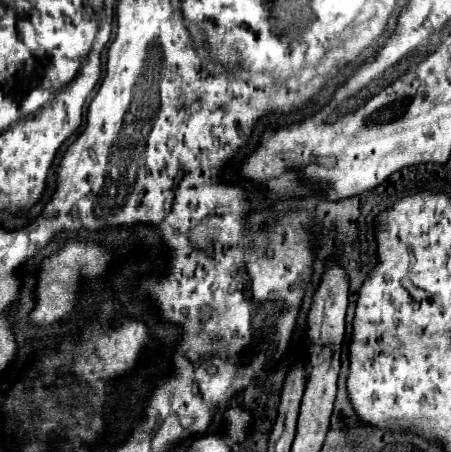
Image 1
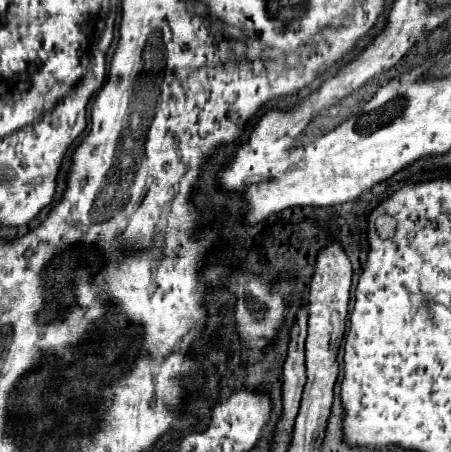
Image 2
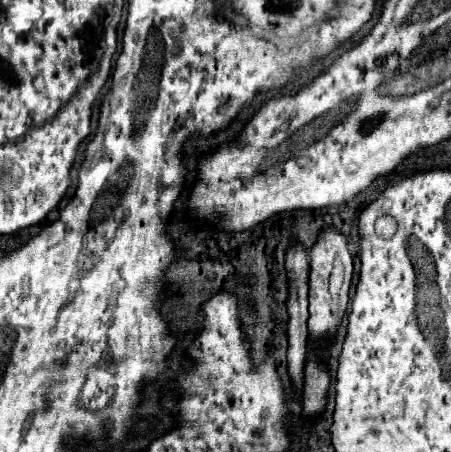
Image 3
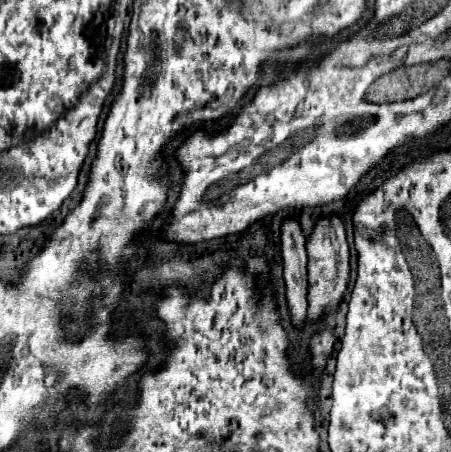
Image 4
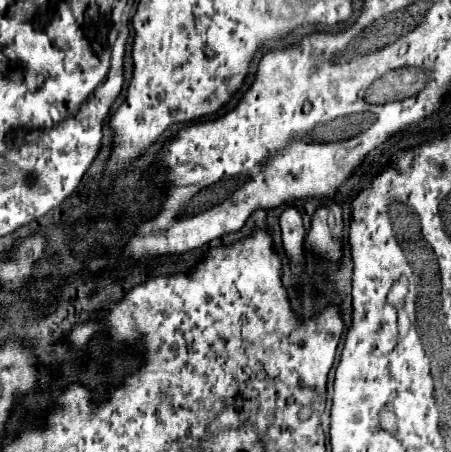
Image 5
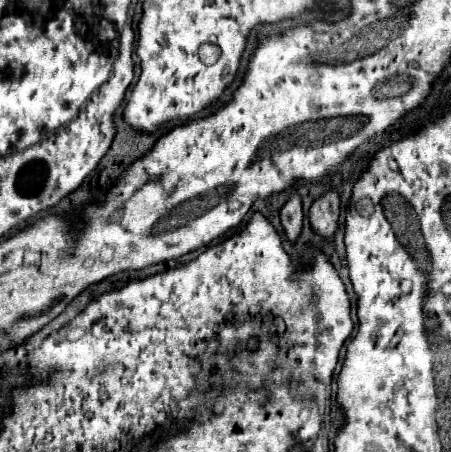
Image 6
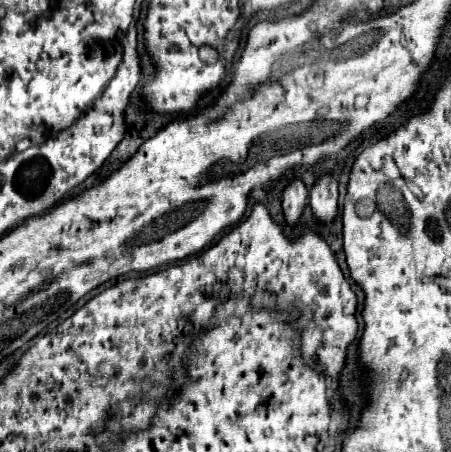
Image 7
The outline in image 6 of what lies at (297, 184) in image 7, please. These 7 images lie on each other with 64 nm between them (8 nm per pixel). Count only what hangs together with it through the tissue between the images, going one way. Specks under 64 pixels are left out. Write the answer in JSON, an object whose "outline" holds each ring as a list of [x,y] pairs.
{"outline":[[[292,194],[280,210],[280,220],[282,220],[282,226],[284,226],[290,242],[294,242],[298,238],[298,234],[302,230],[302,218],[304,218],[302,198],[298,194]]]}

